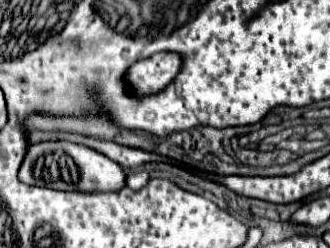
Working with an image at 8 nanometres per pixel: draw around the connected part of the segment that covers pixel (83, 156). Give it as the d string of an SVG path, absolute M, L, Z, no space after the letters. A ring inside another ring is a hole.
M40 141L30 143L18 171L18 179L26 185L50 187L60 191L120 191L126 183L124 169L106 155L70 141Z

